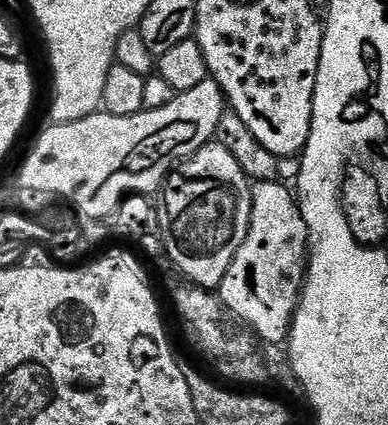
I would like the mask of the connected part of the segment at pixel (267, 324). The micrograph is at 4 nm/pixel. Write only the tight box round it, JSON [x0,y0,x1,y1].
[220,181,310,344]

